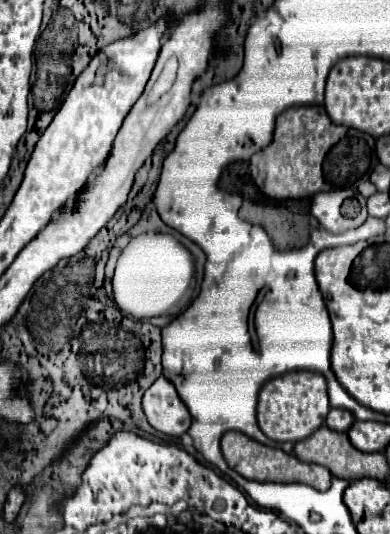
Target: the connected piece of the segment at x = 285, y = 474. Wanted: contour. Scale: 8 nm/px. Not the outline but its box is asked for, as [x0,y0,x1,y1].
[220,431,332,491]

